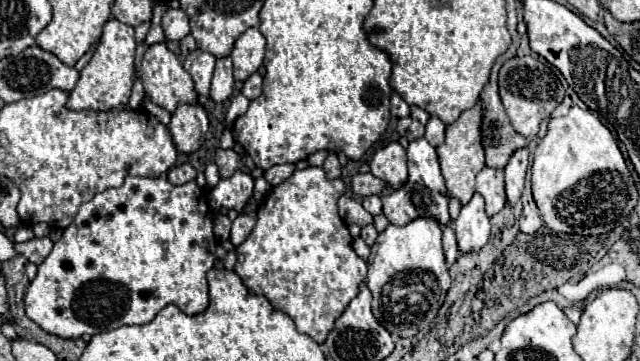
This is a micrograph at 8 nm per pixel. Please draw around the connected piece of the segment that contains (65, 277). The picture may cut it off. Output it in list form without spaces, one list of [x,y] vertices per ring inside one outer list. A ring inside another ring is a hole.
[[[128,176],[124,180],[124,184],[120,188],[108,188],[100,194],[96,194],[90,202],[84,202],[74,218],[74,222],[64,230],[62,238],[54,244],[50,256],[38,266],[38,274],[36,278],[30,282],[26,296],[24,296],[24,306],[26,306],[26,316],[30,320],[34,320],[44,332],[60,336],[60,338],[80,338],[84,334],[94,336],[94,334],[102,334],[102,332],[110,332],[114,328],[120,326],[128,326],[128,324],[148,324],[156,318],[156,314],[168,306],[174,304],[178,306],[184,314],[194,316],[194,314],[202,314],[208,304],[210,304],[210,294],[208,294],[208,280],[206,280],[206,272],[214,266],[214,246],[216,246],[216,236],[212,232],[212,214],[208,208],[208,200],[206,200],[206,192],[202,188],[198,188],[198,184],[186,182],[182,186],[174,186],[166,176],[160,178],[140,178],[140,176]]]

